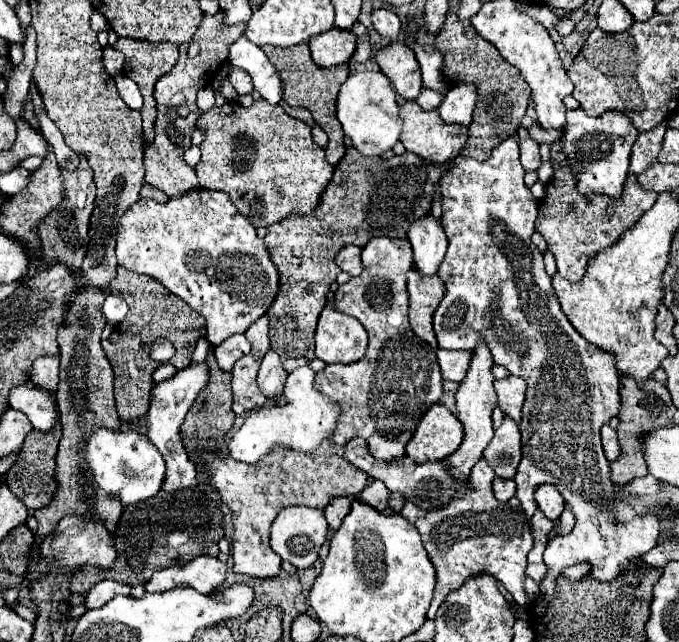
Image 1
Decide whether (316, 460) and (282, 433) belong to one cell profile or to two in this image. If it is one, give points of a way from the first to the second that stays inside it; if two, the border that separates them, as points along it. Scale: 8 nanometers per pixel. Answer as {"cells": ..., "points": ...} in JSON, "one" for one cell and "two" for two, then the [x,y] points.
{"cells":"two","points":[[266,456],[271,454],[272,450],[279,447],[284,447],[284,450],[311,453],[311,451],[318,450],[324,442],[332,440]]}

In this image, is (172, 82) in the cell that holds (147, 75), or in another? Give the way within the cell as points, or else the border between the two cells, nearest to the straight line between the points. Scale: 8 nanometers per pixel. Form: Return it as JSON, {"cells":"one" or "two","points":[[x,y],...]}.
{"cells":"two","points":[[149,141],[154,140],[154,124],[156,121],[154,88],[158,80],[163,75],[170,73],[175,63],[177,63],[179,58],[178,46]]}

